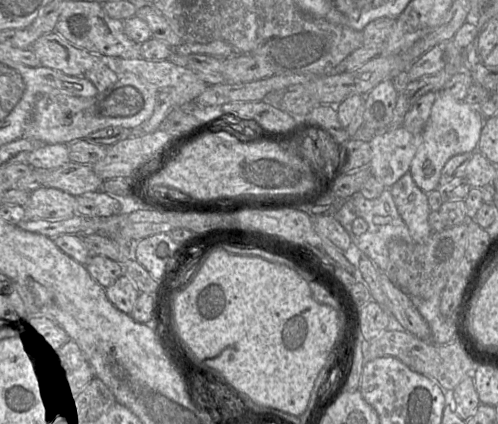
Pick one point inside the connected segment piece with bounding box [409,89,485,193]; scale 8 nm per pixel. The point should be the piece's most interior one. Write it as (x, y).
(454, 127)

